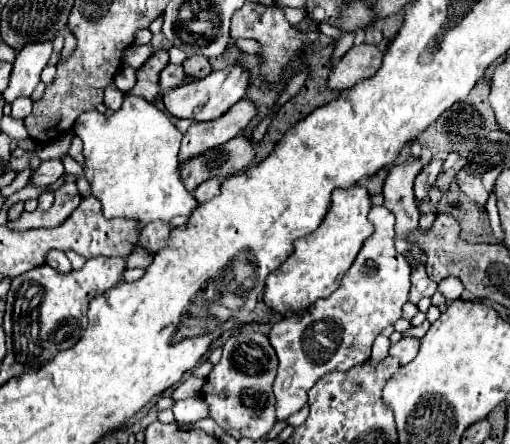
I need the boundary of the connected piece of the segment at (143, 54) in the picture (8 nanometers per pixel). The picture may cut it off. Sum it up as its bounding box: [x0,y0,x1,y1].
[124,44,156,70]

